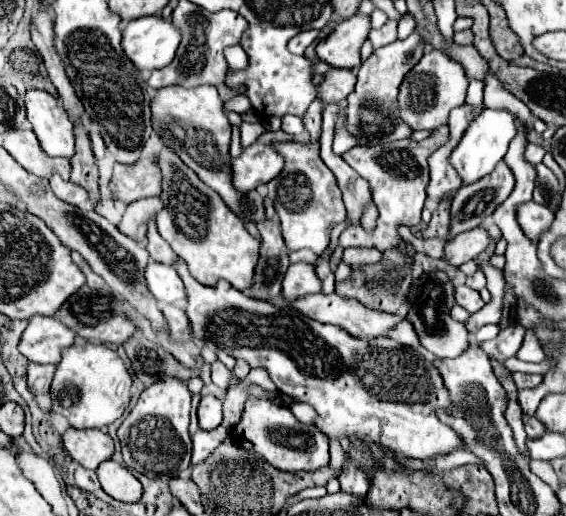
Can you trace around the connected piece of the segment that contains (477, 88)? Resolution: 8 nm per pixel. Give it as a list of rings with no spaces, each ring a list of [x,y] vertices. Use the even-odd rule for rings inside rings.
[[[470,80],[470,86],[468,86],[468,94],[466,94],[466,104],[472,106],[474,110],[482,106],[482,84],[478,80]]]

